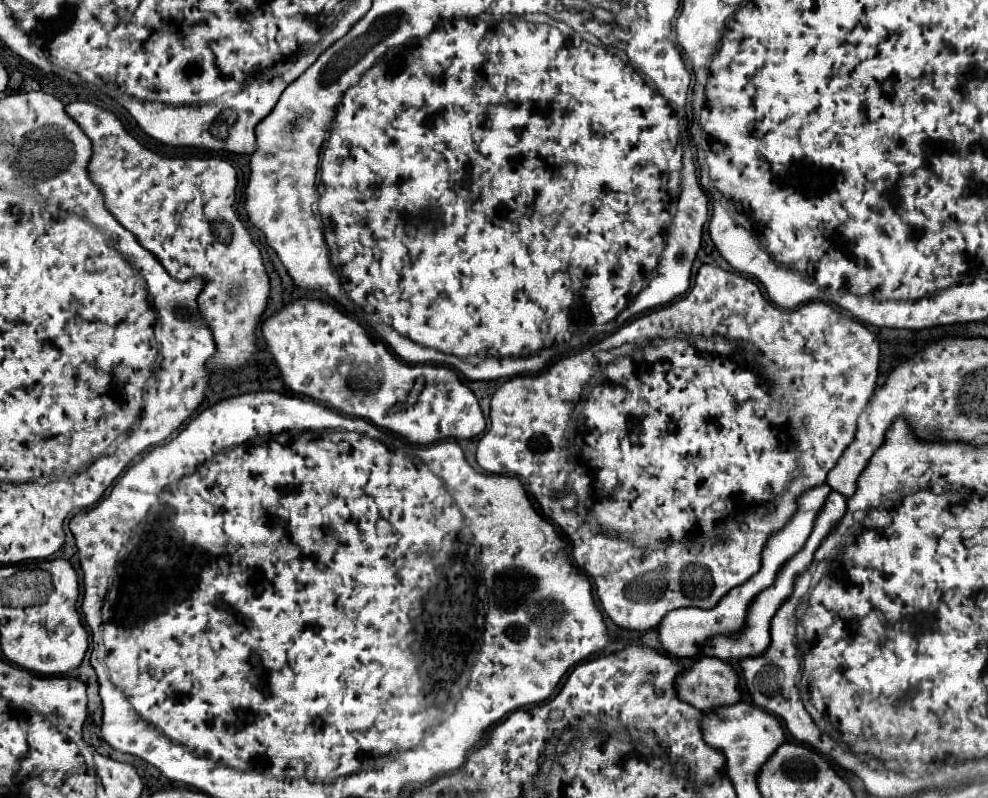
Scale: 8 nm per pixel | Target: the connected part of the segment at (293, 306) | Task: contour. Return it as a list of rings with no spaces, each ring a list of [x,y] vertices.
[[[294,300],[286,304],[280,312],[262,322],[262,334],[276,366],[284,378],[284,384],[296,392],[304,394],[324,406],[342,412],[346,416],[364,418],[380,428],[388,428],[414,444],[432,444],[444,438],[474,438],[486,428],[484,414],[478,406],[472,390],[459,379],[451,367],[432,364],[408,364],[398,360],[382,342],[374,342],[366,330],[342,314],[328,302],[322,300]]]

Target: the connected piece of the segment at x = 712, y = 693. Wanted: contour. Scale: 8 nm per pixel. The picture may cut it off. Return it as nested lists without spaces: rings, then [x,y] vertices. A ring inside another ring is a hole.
[[[710,656],[696,658],[692,666],[680,672],[676,678],[676,690],[680,700],[698,710],[740,702],[736,672],[730,664]]]

